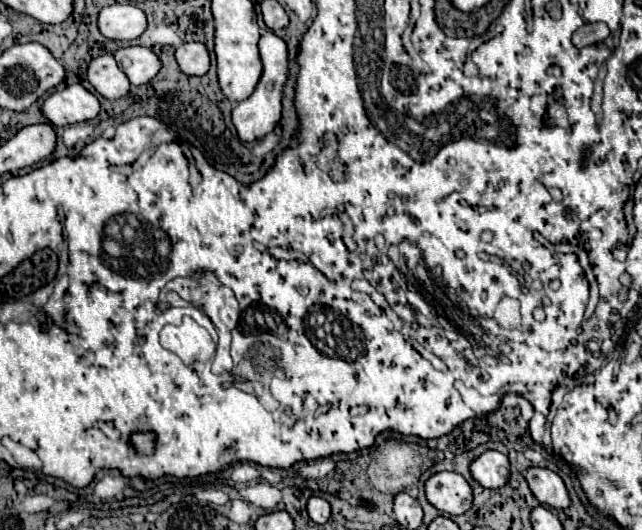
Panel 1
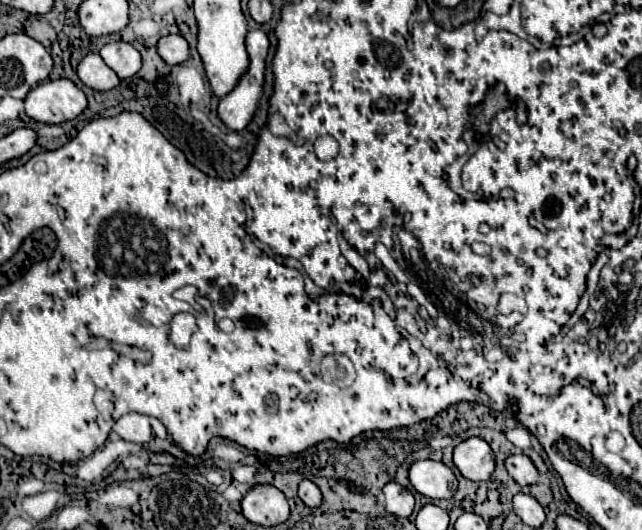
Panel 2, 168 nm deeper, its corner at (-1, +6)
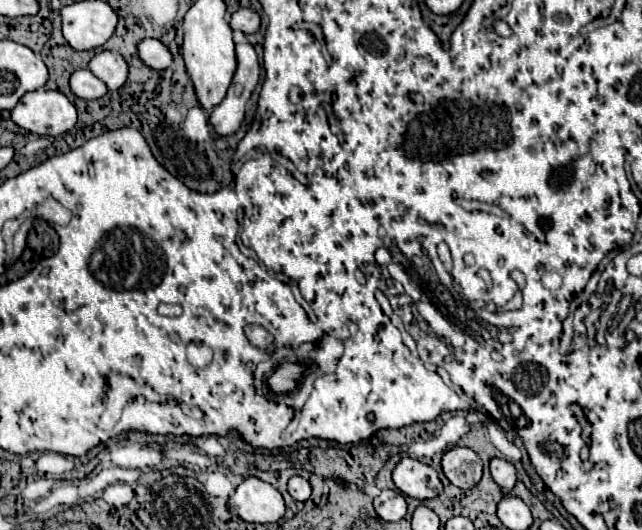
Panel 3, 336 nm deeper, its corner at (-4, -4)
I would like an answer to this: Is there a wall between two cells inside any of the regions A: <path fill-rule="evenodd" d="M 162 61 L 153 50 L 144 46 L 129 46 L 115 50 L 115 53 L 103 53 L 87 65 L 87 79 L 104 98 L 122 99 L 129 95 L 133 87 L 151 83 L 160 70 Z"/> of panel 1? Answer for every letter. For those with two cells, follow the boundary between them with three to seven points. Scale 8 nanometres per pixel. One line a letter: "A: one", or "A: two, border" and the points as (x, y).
A: two, border (113, 53), (115, 62), (123, 71), (132, 87)

